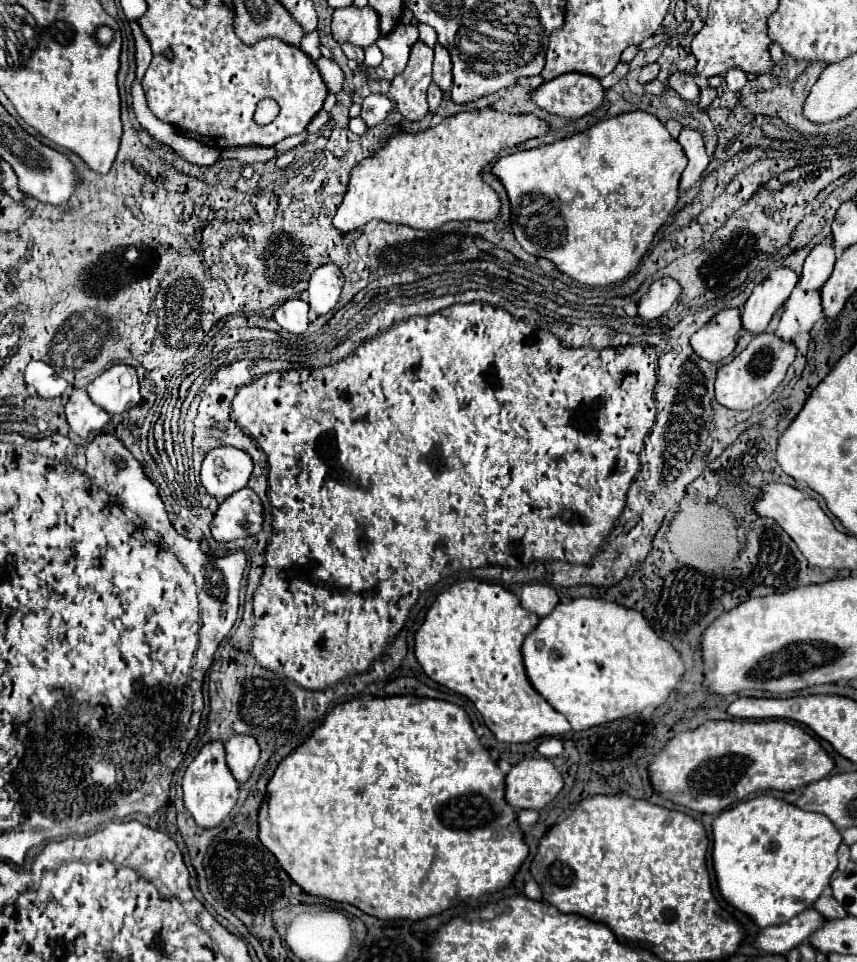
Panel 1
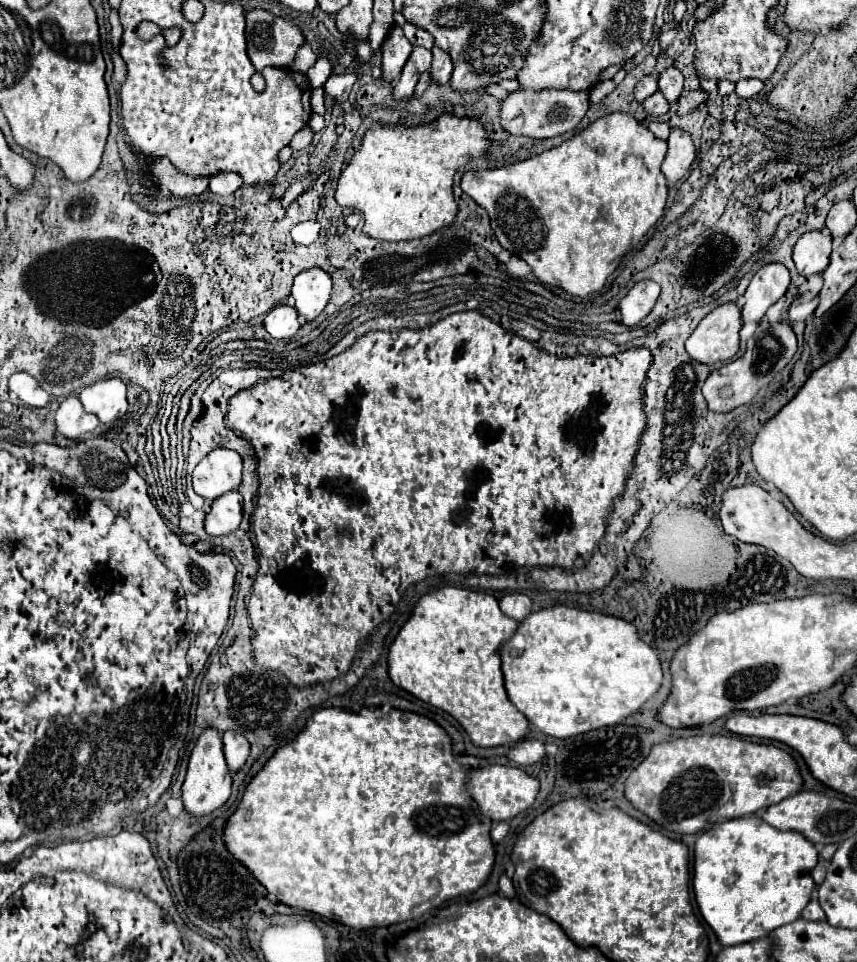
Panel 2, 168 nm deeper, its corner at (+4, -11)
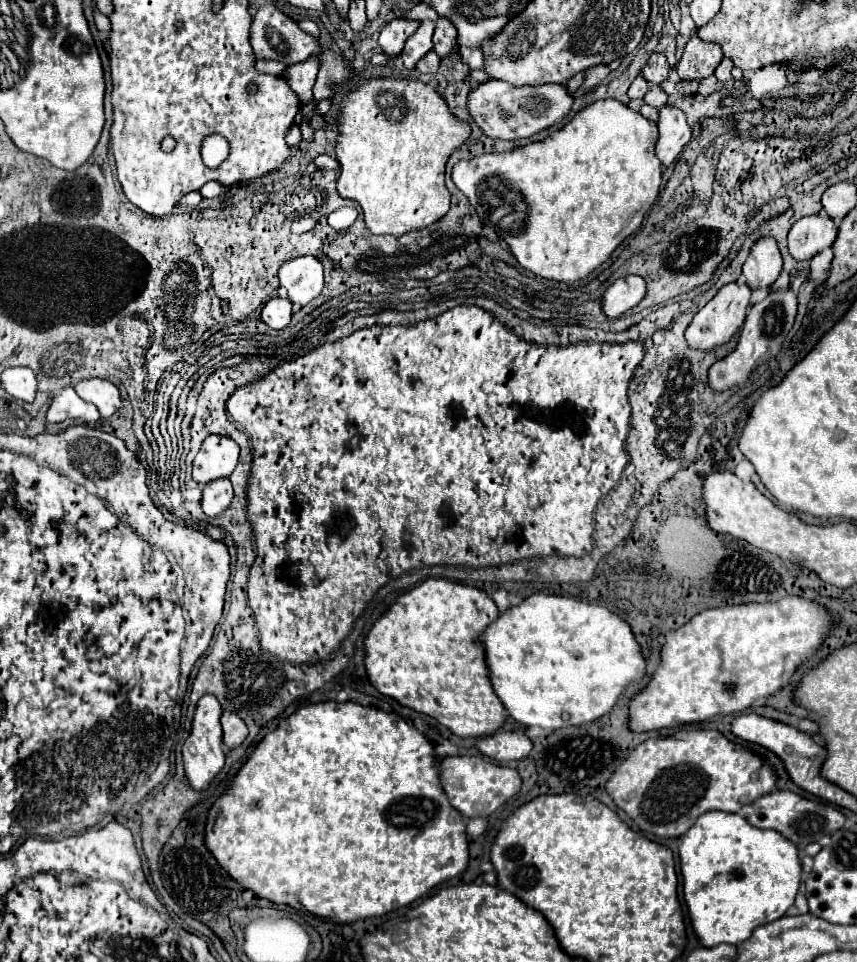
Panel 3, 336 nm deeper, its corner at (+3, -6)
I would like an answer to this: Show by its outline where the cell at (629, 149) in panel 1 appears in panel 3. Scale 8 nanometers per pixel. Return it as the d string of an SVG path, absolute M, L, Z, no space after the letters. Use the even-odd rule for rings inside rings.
M603 99L603 101L595 101L589 107L585 107L583 111L579 111L563 129L553 131L547 139L539 141L539 143L529 143L525 147L513 149L509 153L491 153L491 155L481 155L481 157L473 157L467 161L459 161L453 167L453 183L463 191L463 195L469 199L469 203L475 207L475 211L479 213L479 217L483 219L483 223L487 227L493 227L495 233L507 241L507 245L511 247L515 259L519 261L521 267L525 267L527 271L545 277L545 279L553 279L553 281L581 281L585 277L589 277L601 263L605 263L611 253L621 245L621 241L625 237L621 237L621 233L625 231L625 227L635 219L635 223L643 217L645 213L653 207L655 199L659 197L661 191L661 161L655 155L655 145L657 145L657 125L647 121L639 111L633 111L631 107L623 105L621 101L615 99Z

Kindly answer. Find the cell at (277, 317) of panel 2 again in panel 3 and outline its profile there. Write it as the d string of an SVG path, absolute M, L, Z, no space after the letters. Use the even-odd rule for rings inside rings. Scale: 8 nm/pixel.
M275 297L267 301L261 311L261 319L271 329L285 329L291 323L291 315L293 315L293 303L283 297Z

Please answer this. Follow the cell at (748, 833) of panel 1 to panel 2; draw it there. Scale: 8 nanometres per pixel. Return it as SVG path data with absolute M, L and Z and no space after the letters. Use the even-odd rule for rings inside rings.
M742 816L742 818L732 818L732 820L724 820L724 822L718 822L714 824L712 828L704 830L696 844L694 844L694 880L692 880L692 888L694 888L694 896L696 896L696 904L700 908L700 914L702 918L706 920L706 924L714 930L718 942L722 946L734 946L734 944L744 944L744 942L752 942L752 940L758 940L758 938L766 938L770 932L774 932L776 928L784 926L784 924L790 924L794 922L796 918L800 918L800 912L804 910L804 906L810 902L810 894L812 894L812 888L814 888L814 880L810 876L812 868L818 864L818 850L814 848L814 844L810 844L810 840L802 838L802 834L798 832L782 832L782 830L776 830L772 828L770 824L766 824L762 818L758 816Z

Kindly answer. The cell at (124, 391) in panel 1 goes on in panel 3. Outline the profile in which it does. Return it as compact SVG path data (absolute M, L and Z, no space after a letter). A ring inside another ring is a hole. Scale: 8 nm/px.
M87 379L75 385L77 395L87 401L97 405L99 413L103 419L111 417L119 407L121 407L121 395L119 389L113 381L109 379Z

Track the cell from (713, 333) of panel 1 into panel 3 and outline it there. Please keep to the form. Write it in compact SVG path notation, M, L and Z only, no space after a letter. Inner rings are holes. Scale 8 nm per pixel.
M727 283L725 287L721 287L719 293L703 309L699 309L699 313L695 315L695 319L687 327L685 337L687 337L689 347L697 349L697 351L713 351L719 345L729 343L745 321L749 297L751 297L751 289L743 283Z

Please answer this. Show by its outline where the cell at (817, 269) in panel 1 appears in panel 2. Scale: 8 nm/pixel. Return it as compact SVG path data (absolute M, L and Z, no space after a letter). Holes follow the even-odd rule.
M812 230L800 236L794 244L792 260L798 274L808 278L810 274L822 274L828 266L832 236L826 230Z

